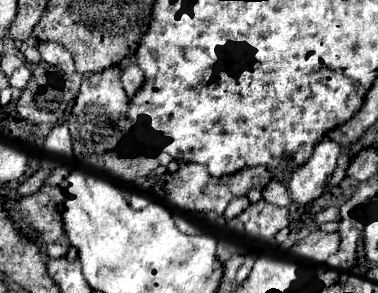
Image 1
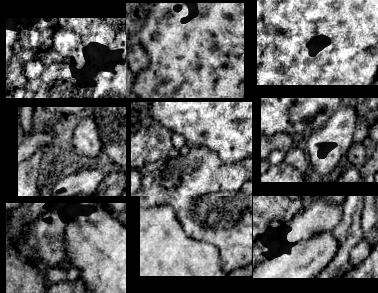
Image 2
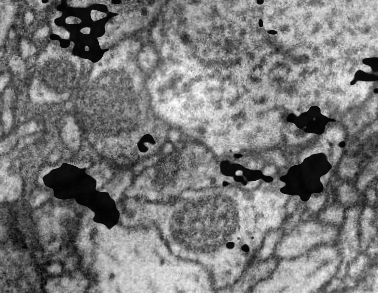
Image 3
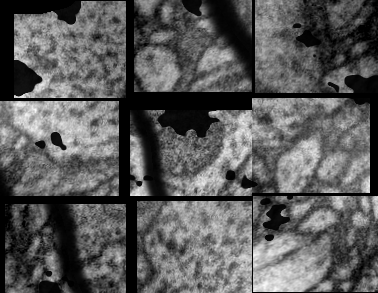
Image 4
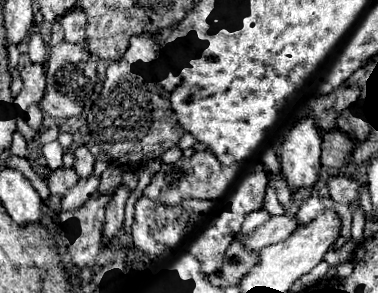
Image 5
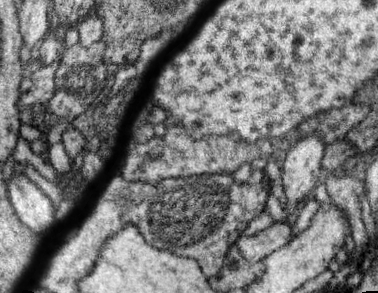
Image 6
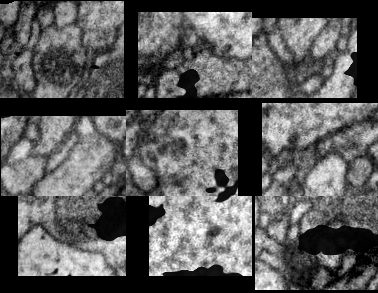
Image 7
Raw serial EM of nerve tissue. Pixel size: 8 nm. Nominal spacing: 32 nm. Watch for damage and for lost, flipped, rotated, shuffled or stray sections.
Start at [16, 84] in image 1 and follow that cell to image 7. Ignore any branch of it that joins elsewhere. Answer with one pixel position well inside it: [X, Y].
[22, 30]

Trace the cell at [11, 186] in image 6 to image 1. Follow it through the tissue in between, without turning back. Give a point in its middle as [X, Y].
[5, 157]

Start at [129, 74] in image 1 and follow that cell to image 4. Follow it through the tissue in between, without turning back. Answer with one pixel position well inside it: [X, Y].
[142, 270]

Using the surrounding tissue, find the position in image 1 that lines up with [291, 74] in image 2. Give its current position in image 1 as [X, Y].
[278, 104]

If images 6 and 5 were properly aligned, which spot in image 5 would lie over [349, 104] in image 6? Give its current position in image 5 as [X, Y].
[337, 90]

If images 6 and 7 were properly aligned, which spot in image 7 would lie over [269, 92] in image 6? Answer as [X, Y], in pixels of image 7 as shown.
[295, 108]

